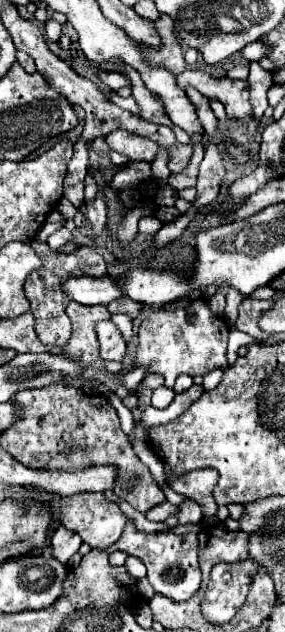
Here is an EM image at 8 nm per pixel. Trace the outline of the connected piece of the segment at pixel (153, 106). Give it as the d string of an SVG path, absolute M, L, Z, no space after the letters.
M115 60L113 66L117 66L117 68L113 68L113 70L123 72L123 74L131 80L131 84L133 84L133 98L135 98L137 104L139 104L141 118L145 118L147 122L155 122L155 124L165 124L165 126L169 126L169 128L175 132L175 136L177 136L179 142L189 142L189 134L185 134L183 128L177 128L177 126L169 120L169 116L165 116L165 108L161 108L161 100L157 100L157 96L149 94L149 90L145 88L145 82L141 80L141 74L139 74L137 70L129 68L127 64L121 64L119 60Z

